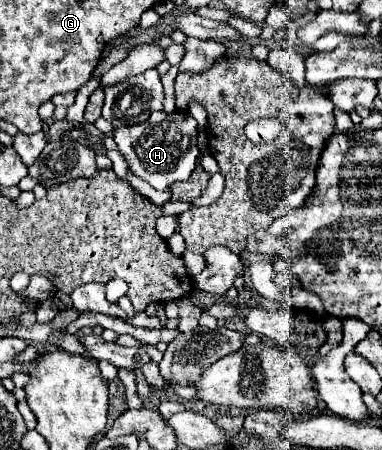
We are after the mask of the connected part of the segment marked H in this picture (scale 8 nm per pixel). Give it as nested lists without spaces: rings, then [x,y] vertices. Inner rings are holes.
[[[155,111],[147,123],[117,129],[113,139],[129,169],[157,191],[169,189],[175,181],[187,181],[199,161],[197,121],[189,113]]]

